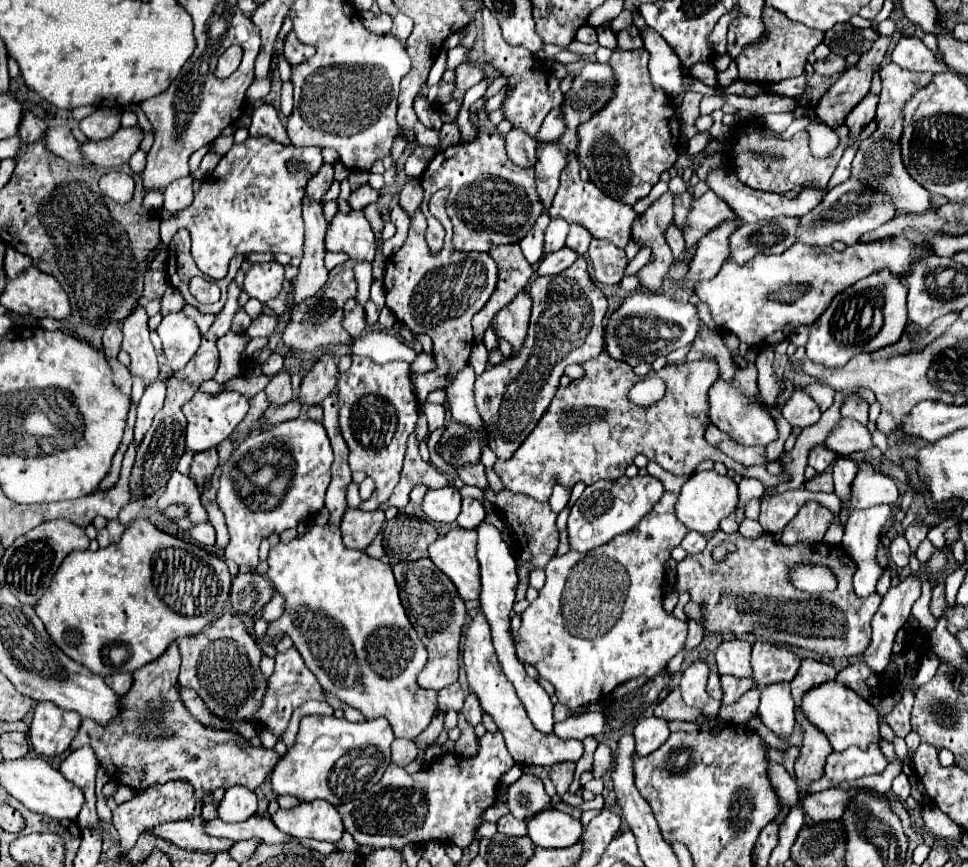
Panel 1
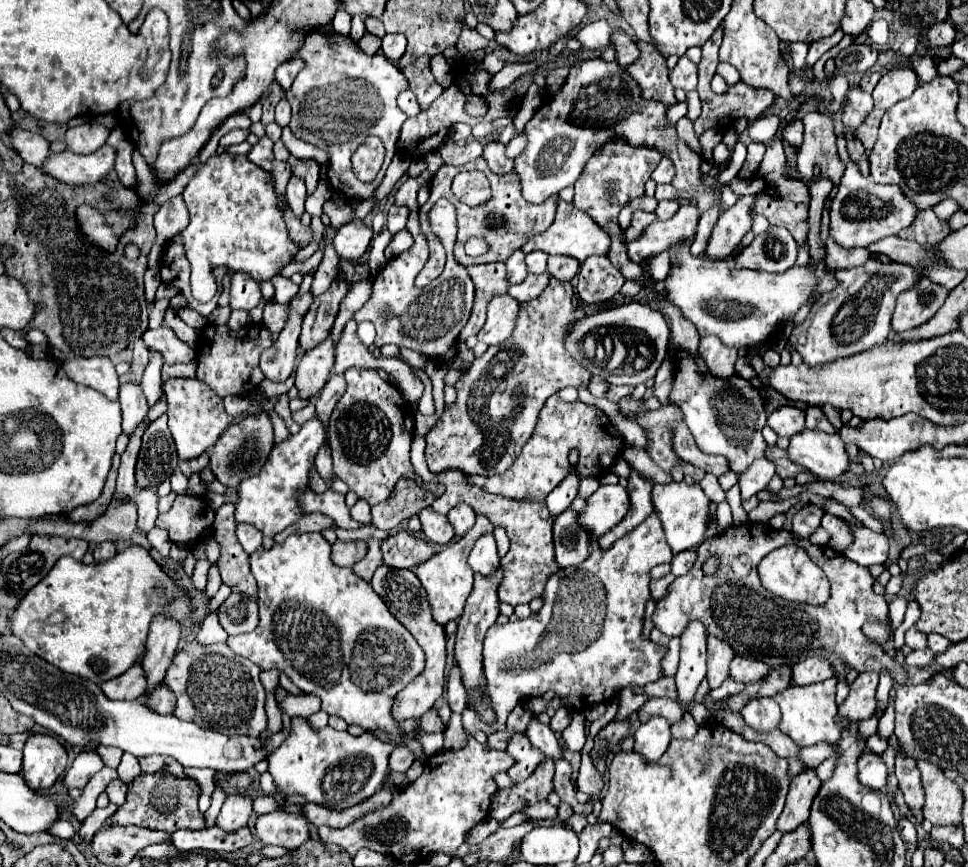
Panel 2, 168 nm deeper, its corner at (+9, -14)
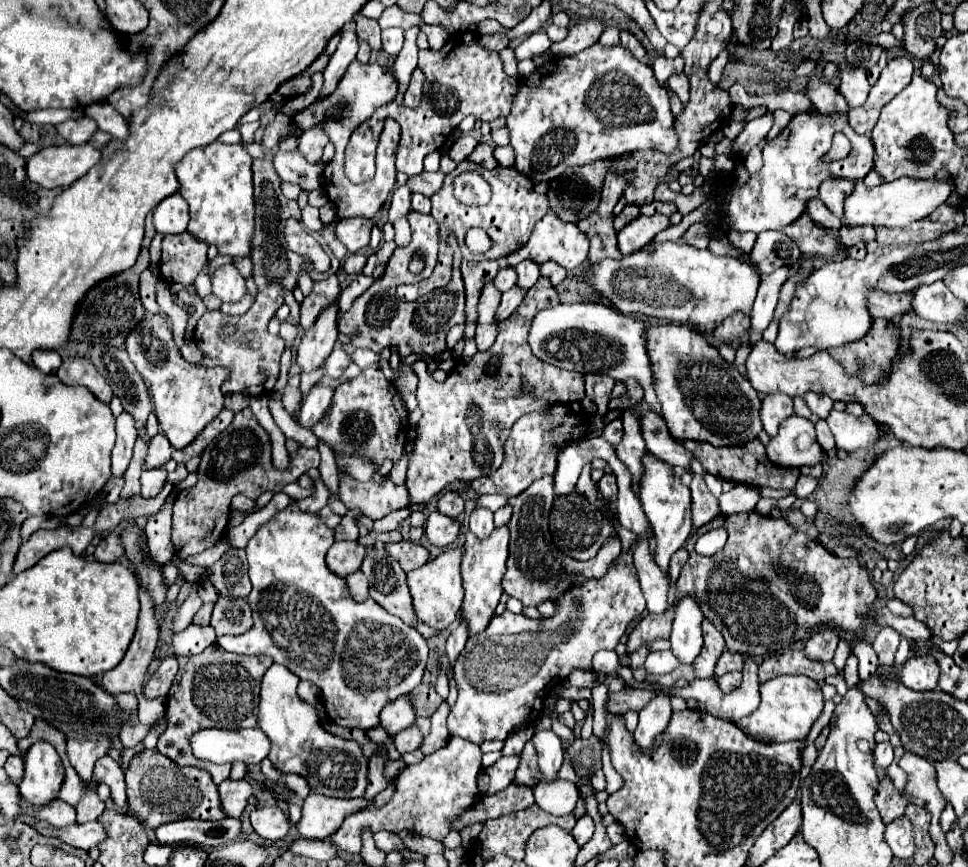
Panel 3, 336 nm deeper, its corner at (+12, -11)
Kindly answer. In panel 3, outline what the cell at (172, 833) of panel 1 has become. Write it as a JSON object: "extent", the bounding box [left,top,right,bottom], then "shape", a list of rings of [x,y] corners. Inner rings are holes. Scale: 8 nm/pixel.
{"extent":[33,822,107,850],"shape":[[[37,822],[33,824],[37,834],[43,834],[47,838],[57,838],[73,848],[89,850],[91,846],[97,846],[107,834],[99,822],[89,822],[89,824],[69,824],[63,828],[55,828],[49,822]]]}

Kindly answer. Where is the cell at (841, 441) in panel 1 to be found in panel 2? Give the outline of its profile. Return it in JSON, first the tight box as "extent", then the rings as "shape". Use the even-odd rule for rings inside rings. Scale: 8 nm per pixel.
{"extent":[788,429,850,481],"shape":[[[806,429],[806,431],[802,431],[802,433],[798,433],[798,435],[794,435],[790,439],[788,455],[790,455],[790,459],[794,463],[806,467],[808,471],[818,475],[820,479],[830,479],[830,481],[838,479],[850,465],[846,443],[844,443],[844,439],[838,433],[830,435],[830,433],[824,433],[824,431],[810,431],[810,429]]]}

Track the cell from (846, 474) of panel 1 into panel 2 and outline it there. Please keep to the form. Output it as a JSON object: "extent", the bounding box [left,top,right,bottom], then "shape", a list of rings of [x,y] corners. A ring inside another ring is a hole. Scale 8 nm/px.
{"extent":[822,515,854,553],"shape":[[[824,515],[824,517],[822,517],[822,527],[830,533],[828,547],[832,547],[834,551],[844,553],[844,551],[854,543],[854,531],[852,531],[852,525],[850,525],[848,521],[844,521],[842,517]]]}

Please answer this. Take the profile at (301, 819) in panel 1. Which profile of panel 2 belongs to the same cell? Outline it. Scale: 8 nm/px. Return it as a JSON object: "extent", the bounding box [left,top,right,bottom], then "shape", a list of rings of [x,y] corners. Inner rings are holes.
{"extent":[256,811,312,851],"shape":[[[286,811],[260,815],[256,821],[256,835],[262,839],[262,843],[278,845],[288,851],[294,851],[312,839],[310,821],[306,815]]]}

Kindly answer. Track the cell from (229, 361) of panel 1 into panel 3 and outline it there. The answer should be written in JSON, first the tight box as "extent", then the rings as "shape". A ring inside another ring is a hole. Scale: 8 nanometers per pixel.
{"extent":[195,152,307,396],"shape":[[[265,152],[263,160],[253,160],[253,184],[255,184],[255,234],[253,234],[253,280],[257,284],[257,296],[253,306],[243,316],[228,316],[218,311],[207,311],[197,322],[195,342],[205,352],[205,366],[227,366],[231,368],[229,380],[221,386],[223,394],[247,394],[267,396],[273,394],[279,378],[279,358],[285,350],[281,336],[267,332],[269,320],[275,316],[279,306],[285,302],[285,294],[297,286],[299,272],[307,266],[307,260],[289,250],[285,242],[285,222],[289,218],[301,220],[301,210],[295,200],[289,200],[281,192],[281,180],[273,168],[273,152]],[[235,324],[237,332],[229,340],[217,338],[217,328]]]}

